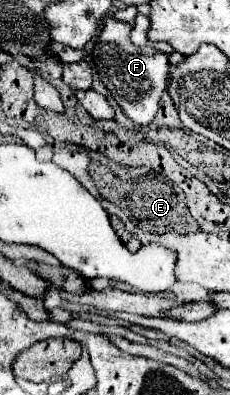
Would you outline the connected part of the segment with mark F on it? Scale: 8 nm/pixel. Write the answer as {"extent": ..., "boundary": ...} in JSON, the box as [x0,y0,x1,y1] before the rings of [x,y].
{"extent":[93,17,171,127],"boundary":[[[107,17],[103,21],[103,31],[101,31],[101,35],[99,35],[97,43],[95,43],[95,49],[93,49],[93,63],[95,63],[95,69],[97,69],[103,85],[109,89],[113,99],[123,107],[125,115],[129,119],[133,119],[137,125],[145,127],[157,115],[159,99],[167,91],[167,85],[169,85],[169,67],[171,65],[169,65],[169,57],[163,51],[157,51],[153,47],[137,47],[137,45],[133,45],[131,39],[129,39],[131,29],[133,29],[131,23],[121,23],[117,19]]]}

